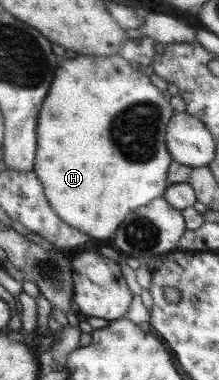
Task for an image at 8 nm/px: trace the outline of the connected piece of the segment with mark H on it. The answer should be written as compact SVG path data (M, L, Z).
M79 54L75 59L60 61L55 73L57 75L55 75L55 79L53 79L53 83L48 89L37 116L36 150L32 163L34 175L41 181L43 194L49 206L53 208L57 217L64 224L86 233L93 239L107 239L107 237L113 237L117 225L123 221L123 218L130 211L135 208L141 208L149 204L153 199L162 198L164 195L167 168L172 162L166 148L165 132L167 124L175 111L171 108L168 100L163 98L161 91L149 82L148 75L142 74L138 68L125 61L125 59L121 59L118 54L101 58Z

